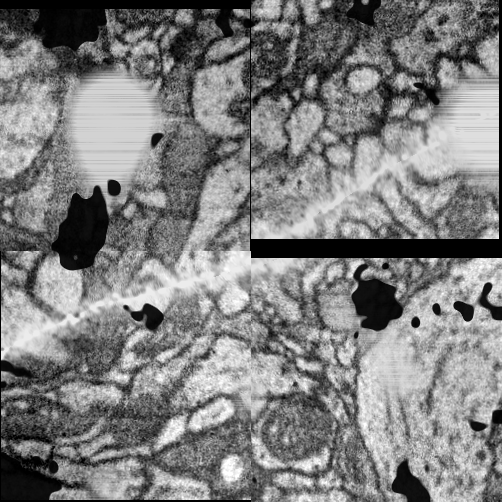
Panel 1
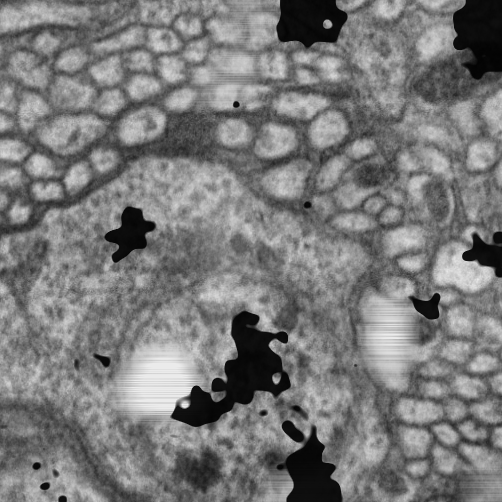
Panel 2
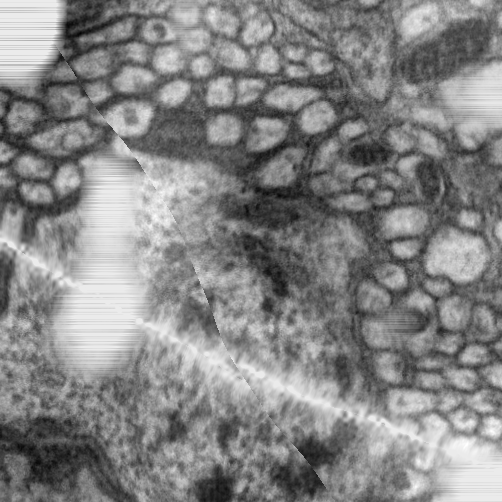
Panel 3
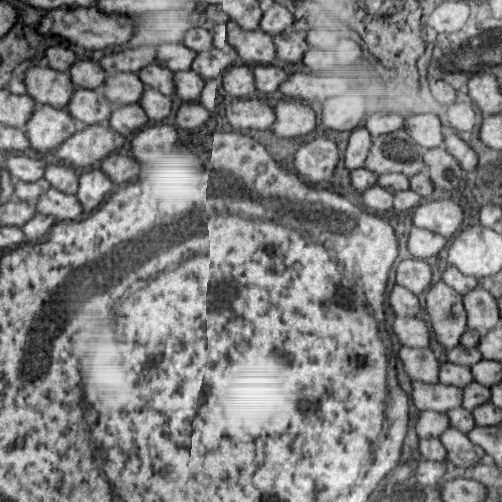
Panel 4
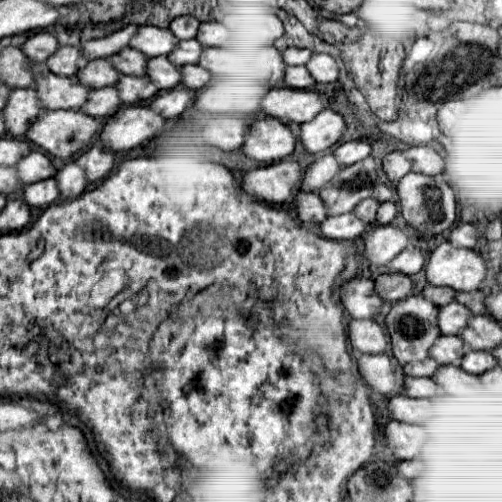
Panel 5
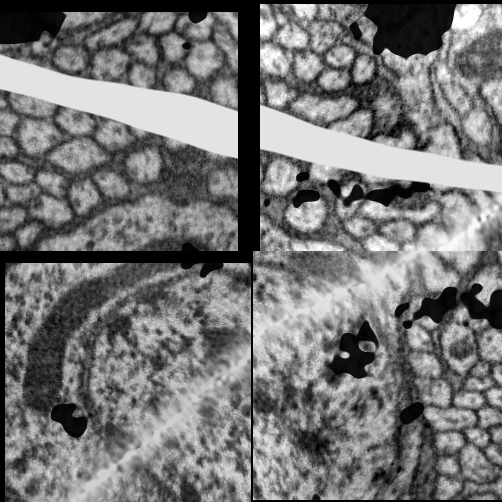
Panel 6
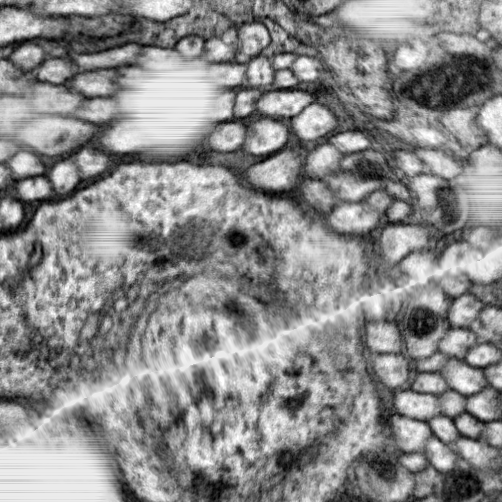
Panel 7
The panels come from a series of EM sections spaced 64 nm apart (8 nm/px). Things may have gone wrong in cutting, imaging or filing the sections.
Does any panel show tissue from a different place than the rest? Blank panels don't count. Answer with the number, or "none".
1

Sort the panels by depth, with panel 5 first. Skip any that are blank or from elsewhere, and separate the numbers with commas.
5, 7, 2, 3, 4, 6

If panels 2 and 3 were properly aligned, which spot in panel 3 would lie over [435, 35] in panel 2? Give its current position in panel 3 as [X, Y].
[415, 16]

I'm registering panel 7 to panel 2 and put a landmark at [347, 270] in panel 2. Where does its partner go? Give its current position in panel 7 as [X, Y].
[354, 277]

